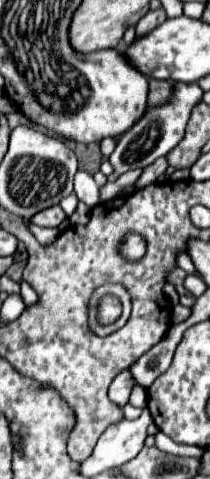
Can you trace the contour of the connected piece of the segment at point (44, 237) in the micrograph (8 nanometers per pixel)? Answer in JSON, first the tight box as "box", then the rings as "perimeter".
{"box":[27,223,59,245],"perimeter":[[[27,223],[27,229],[33,233],[33,237],[35,237],[41,245],[51,245],[51,243],[57,239],[57,235],[59,235],[59,229],[55,229],[55,227],[45,229],[45,227],[39,227],[39,225],[33,225],[33,223]]]}

